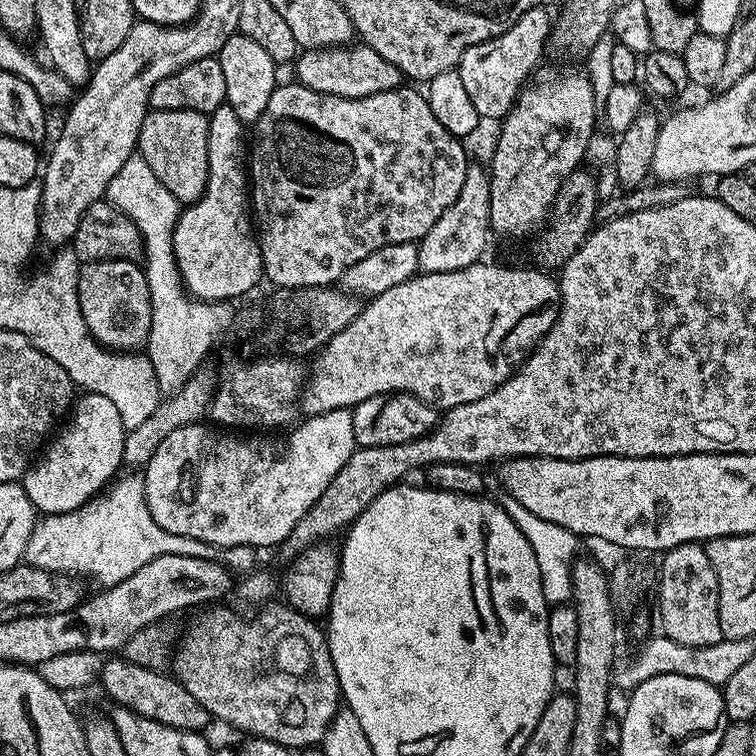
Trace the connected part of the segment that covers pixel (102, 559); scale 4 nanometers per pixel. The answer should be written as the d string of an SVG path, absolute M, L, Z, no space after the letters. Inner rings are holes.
M121 475L120 479L124 484L120 483L116 492L104 490L80 508L53 516L41 515L30 534L30 542L26 542L24 560L35 568L44 568L57 574L97 576L104 586L122 582L130 578L134 570L142 570L142 566L148 562L148 532L152 532L152 528L161 532L162 526L154 522L150 510L136 512L136 516L124 516L124 512L120 512L120 504L116 504L116 512L112 512L112 500L116 500L120 492L128 492L128 500L148 506L143 476L138 480L128 480ZM140 520L148 524L148 532L144 532L144 524L140 524Z

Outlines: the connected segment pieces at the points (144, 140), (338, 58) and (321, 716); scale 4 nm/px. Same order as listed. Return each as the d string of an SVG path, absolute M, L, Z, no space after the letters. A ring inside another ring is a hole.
M152 110L142 122L138 154L158 174L158 182L184 206L199 200L207 188L208 119L205 113L194 110Z
M356 42L351 46L309 48L299 53L295 66L296 80L299 83L327 96L341 96L357 100L379 92L394 92L402 84L400 68L386 62L386 58L382 58L382 54L378 54L363 42Z
M272 604L264 609L262 614L254 618L254 622L251 619L244 624L240 624L240 621L229 622L218 615L214 621L202 623L189 635L184 652L180 653L180 673L184 678L180 684L186 686L186 690L190 690L190 694L194 694L194 698L198 698L198 702L202 702L202 706L206 706L206 710L217 721L233 724L240 732L248 732L244 734L278 742L286 749L303 750L323 741L328 729L324 720L330 723L338 711L332 704L338 709L342 704L340 684L328 684L332 676L296 676L296 680L293 680L281 674L276 676L276 684L264 684L264 688L260 688L260 676L264 676L264 672L256 672L256 668L260 668L260 652L256 652L256 648L260 648L260 644L272 644L272 632L276 632L276 644L284 644L284 648L304 648L304 660L320 660L320 664L324 664L324 660L330 657L324 656L324 646L328 643L325 629L321 625L319 628L316 625L319 623L313 617L304 616L295 608L280 604ZM260 626L268 628L268 632L260 632ZM304 680L308 680L308 684L312 684L312 680L324 680L324 700L320 700L320 696L316 696L316 688L308 688Z

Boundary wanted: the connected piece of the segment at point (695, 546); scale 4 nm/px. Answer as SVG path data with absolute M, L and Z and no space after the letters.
M703 543L679 544L663 553L660 564L660 628L663 635L681 643L682 646L714 646L722 642L722 626L718 614L718 574L710 566L707 547Z

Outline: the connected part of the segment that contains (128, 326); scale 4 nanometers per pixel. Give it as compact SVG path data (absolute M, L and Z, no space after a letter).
M98 260L85 263L78 278L78 302L92 337L105 348L130 352L148 343L152 303L143 267L131 260Z

